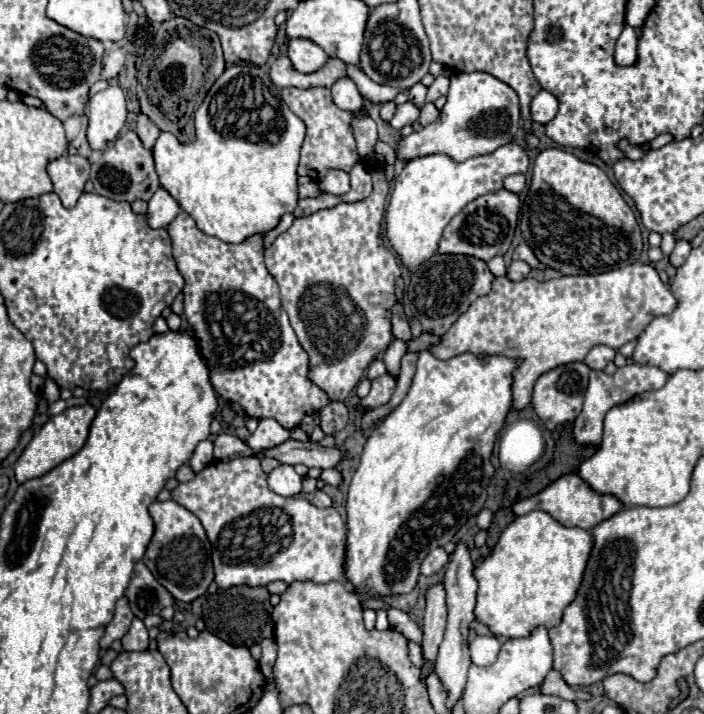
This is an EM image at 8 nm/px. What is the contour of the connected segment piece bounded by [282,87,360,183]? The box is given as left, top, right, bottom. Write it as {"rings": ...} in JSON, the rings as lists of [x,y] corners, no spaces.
{"rings":[[[286,87],[282,89],[282,101],[292,109],[296,117],[300,117],[306,125],[306,137],[300,151],[300,165],[297,173],[299,176],[308,176],[314,182],[321,181],[330,169],[350,171],[358,161],[356,141],[352,137],[352,115],[338,109],[332,101],[330,89],[326,87],[312,87],[312,89],[296,89]]]}

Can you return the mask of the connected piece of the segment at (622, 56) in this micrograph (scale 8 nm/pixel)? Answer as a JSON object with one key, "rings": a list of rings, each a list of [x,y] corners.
{"rings":[[[630,25],[624,27],[618,43],[616,43],[616,65],[626,67],[626,65],[634,65],[636,63],[636,33]]]}

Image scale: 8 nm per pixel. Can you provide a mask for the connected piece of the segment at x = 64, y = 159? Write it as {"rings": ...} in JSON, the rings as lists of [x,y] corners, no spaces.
{"rings":[[[62,155],[48,163],[48,175],[54,183],[54,193],[64,207],[76,205],[90,175],[90,161],[78,155]]]}

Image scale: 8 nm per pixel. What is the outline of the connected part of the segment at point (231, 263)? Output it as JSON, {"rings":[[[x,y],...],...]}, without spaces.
{"rings":[[[180,213],[170,225],[168,233],[174,247],[174,259],[186,281],[184,285],[184,317],[198,341],[198,349],[210,371],[214,391],[232,403],[238,403],[250,417],[276,419],[284,429],[294,429],[310,411],[320,411],[330,403],[328,395],[308,381],[308,355],[300,347],[288,315],[280,305],[278,283],[264,265],[262,237],[254,235],[244,243],[232,245],[218,237],[204,235],[188,213]]]}

